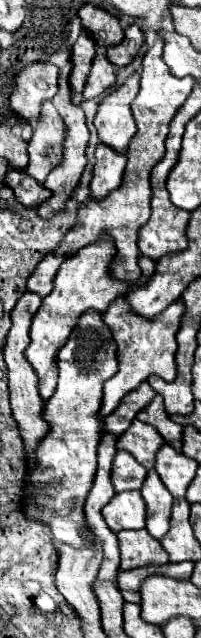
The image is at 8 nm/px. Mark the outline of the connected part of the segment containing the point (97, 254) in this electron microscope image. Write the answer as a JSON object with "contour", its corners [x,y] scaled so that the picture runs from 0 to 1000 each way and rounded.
{"contour":[[[478,378],[478,384],[428,384],[418,390],[398,390],[398,397],[318,409],[299,428],[279,428],[269,434],[259,459],[219,466],[199,484],[159,497],[159,509],[149,509],[159,534],[119,556],[189,588],[189,610],[219,629],[279,610],[279,597],[289,597],[279,553],[338,534],[388,497],[438,484],[527,491],[547,475],[567,475],[597,462],[637,459],[637,447],[597,447],[597,440],[557,440],[557,434],[537,434],[537,409],[557,409],[557,397],[577,397],[577,390],[557,390],[557,378]]]}

